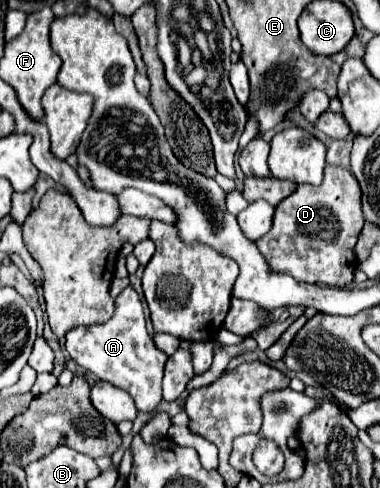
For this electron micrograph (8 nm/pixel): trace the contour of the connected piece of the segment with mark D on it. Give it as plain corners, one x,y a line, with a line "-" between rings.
326,165
322,185
318,185
318,187
298,185
292,195
288,195
282,203
278,203
272,229
262,239
258,239
256,245
258,245
260,253
266,257
266,261
270,263
272,271
290,273
290,275
294,275
294,279
304,281
304,283
348,287
352,283
352,277
354,277
354,271
358,265
354,245
356,245
358,235
364,225
360,199
362,199
362,191
360,191
358,181
354,179
352,171
342,165

